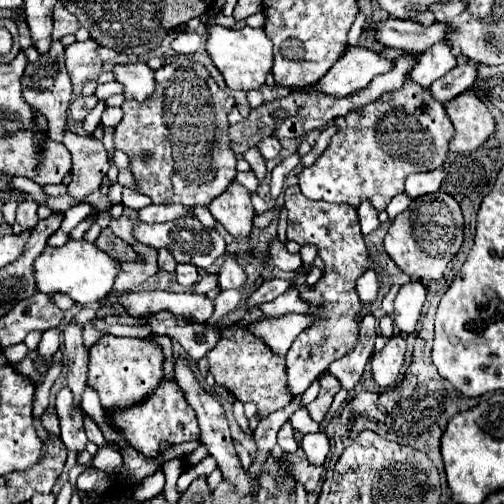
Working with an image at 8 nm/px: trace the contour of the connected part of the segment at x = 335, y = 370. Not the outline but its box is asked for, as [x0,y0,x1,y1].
[327,314,377,390]

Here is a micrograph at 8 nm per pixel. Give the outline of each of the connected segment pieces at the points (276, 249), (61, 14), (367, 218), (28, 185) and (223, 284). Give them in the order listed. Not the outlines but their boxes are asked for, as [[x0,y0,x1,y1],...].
[[267,238,301,272],[53,2,79,40],[357,200,379,236],[11,176,46,206],[219,254,247,290]]

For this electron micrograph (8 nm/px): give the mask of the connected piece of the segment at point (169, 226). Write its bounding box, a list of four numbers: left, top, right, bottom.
[133,218,227,270]

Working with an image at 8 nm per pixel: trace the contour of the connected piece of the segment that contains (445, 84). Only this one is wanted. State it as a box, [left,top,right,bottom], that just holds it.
[431,64,477,102]

